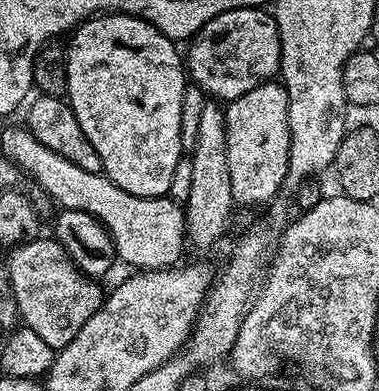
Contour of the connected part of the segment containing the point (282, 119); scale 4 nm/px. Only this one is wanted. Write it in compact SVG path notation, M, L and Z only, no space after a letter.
M268 81L249 89L241 97L230 100L225 107L227 121L227 156L229 157L229 181L236 204L251 207L254 203L267 203L287 183L289 165L289 101L287 88L279 81Z

